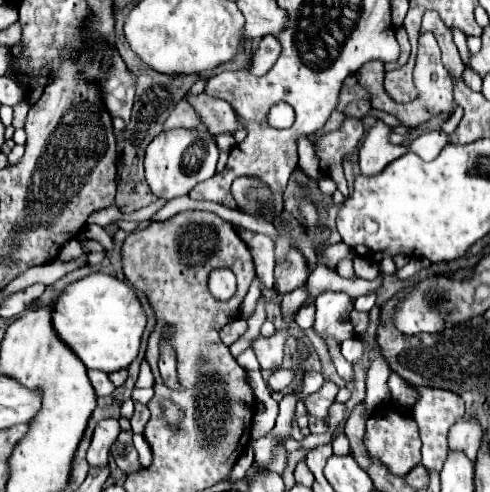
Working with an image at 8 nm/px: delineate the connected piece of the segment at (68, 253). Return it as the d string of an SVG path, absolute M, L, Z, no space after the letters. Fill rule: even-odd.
M77 238L68 241L58 253L58 260L62 260L62 262L70 262L71 260L78 260L82 257L83 253L81 252L81 246Z

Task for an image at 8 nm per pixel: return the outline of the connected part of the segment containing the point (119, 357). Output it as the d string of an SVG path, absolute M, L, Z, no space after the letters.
M92 272L68 284L56 300L52 300L52 328L56 336L82 360L88 370L102 370L106 374L128 368L136 358L146 314L126 282L104 272Z

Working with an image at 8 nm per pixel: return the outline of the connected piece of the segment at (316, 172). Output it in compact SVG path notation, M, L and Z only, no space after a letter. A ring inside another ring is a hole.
M307 137L298 138L298 166L302 170L306 170L314 180L322 178L322 170L320 170L320 162L316 156L316 146L312 144L312 140Z

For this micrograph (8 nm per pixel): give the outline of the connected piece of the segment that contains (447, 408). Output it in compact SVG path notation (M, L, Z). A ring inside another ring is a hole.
M418 388L420 398L412 408L412 416L420 428L420 438L422 438L422 466L432 472L440 472L446 456L448 456L448 444L446 444L446 434L448 430L464 416L464 402L458 394L450 392L450 390L442 390L442 388Z

